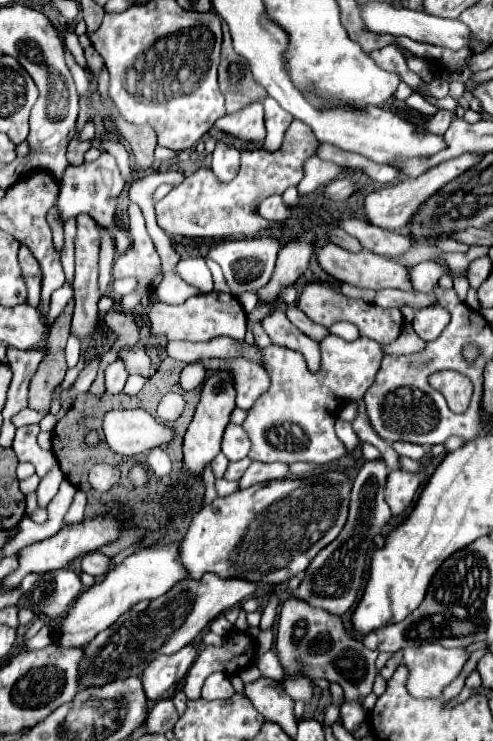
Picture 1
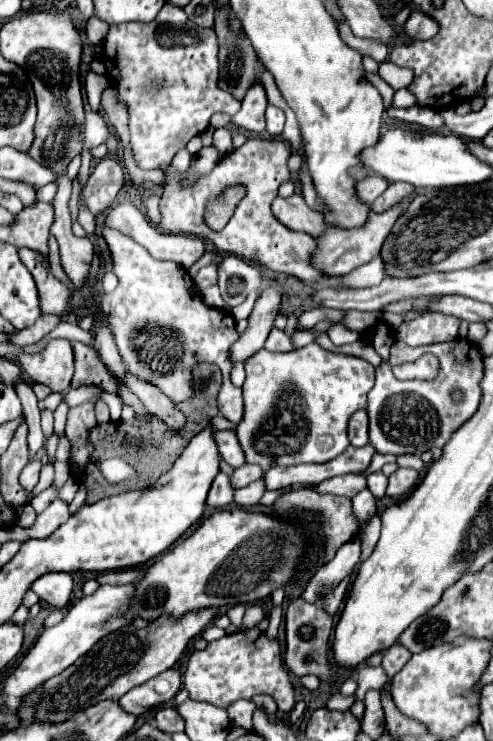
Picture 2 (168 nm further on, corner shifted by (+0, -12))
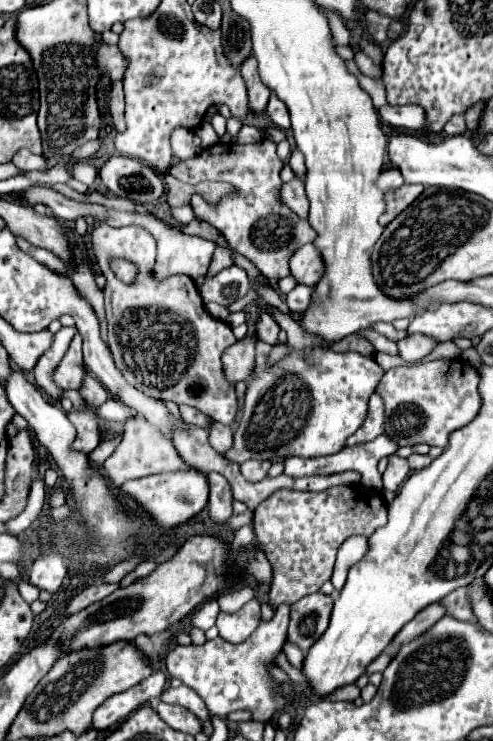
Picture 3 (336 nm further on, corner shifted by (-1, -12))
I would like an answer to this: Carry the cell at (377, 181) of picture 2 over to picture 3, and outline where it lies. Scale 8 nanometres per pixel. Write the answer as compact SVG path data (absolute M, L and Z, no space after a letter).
M396 166L384 170L384 172L380 174L380 178L378 178L378 186L380 186L384 192L386 192L388 188L400 188L402 184L404 184L404 178L402 178L402 174L400 174L400 170L398 170Z

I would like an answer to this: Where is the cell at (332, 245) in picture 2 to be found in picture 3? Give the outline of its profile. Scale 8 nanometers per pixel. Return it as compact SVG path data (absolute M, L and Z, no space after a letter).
M306 244L290 258L290 274L298 284L314 286L318 276L322 276L322 260L318 260L318 250L314 244Z

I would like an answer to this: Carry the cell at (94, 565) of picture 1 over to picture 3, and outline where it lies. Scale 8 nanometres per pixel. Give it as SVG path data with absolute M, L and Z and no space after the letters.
M146 560L146 562L142 562L134 572L130 572L124 580L122 580L122 586L130 586L132 582L136 582L136 580L140 580L140 578L144 578L144 576L148 576L152 570L156 570L156 562L152 562L152 560Z

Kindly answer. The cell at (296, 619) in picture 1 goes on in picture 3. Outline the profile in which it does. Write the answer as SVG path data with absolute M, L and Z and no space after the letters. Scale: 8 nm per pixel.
M314 592L292 604L288 640L294 642L302 652L308 652L318 636L328 628L332 604L332 596L322 592Z

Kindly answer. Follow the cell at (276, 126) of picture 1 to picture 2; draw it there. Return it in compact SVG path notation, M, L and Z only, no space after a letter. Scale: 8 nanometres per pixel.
M267 106L265 118L267 118L267 134L279 136L283 132L283 126L285 126L285 114L275 106Z

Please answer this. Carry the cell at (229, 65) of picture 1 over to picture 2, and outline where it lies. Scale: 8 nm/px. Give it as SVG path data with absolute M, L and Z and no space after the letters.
M219 8L215 16L215 32L219 38L219 88L241 102L255 82L255 50L249 40L229 32L223 8Z

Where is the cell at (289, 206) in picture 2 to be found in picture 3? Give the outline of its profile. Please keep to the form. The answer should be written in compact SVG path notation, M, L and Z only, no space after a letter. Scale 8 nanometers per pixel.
M294 178L286 184L282 184L282 202L286 202L298 216L306 218L308 198L306 198L306 192L304 192L304 180Z

